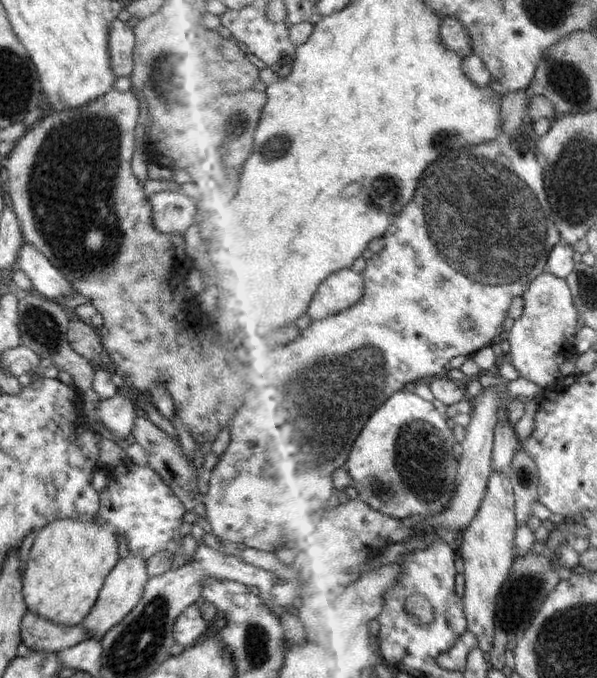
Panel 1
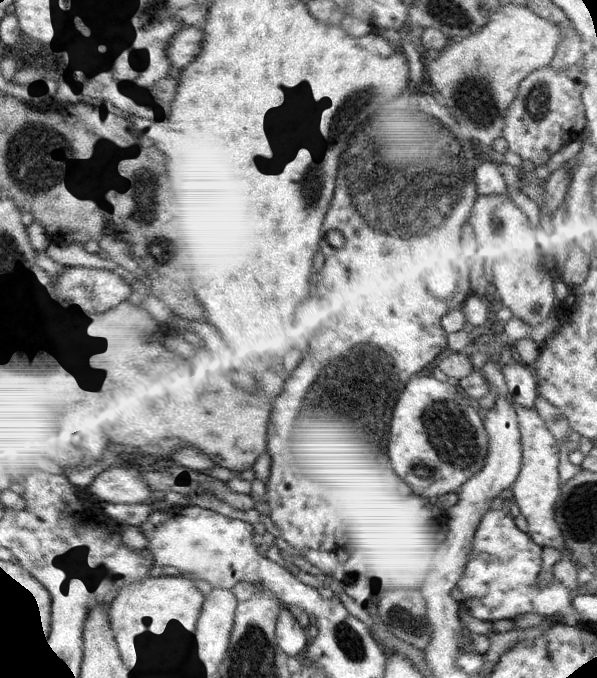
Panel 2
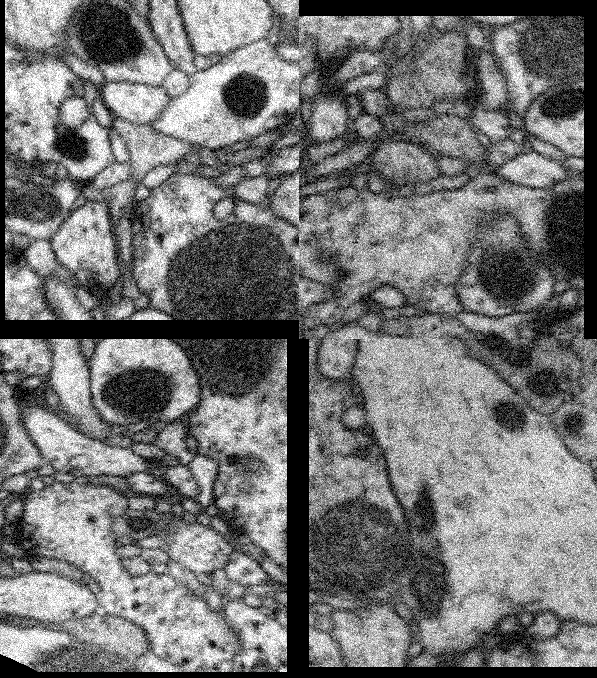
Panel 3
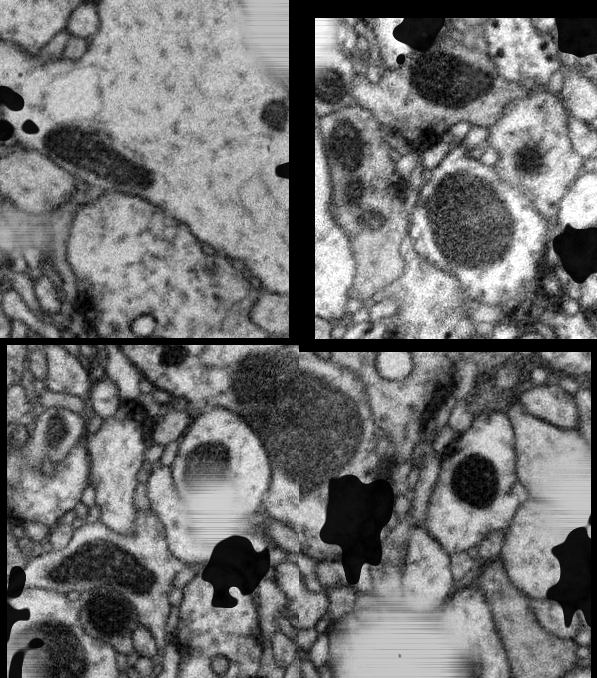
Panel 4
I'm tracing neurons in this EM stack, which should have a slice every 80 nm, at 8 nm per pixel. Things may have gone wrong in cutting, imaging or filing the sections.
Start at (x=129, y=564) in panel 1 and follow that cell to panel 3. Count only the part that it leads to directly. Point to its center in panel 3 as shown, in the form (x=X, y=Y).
(x=165, y=20)

